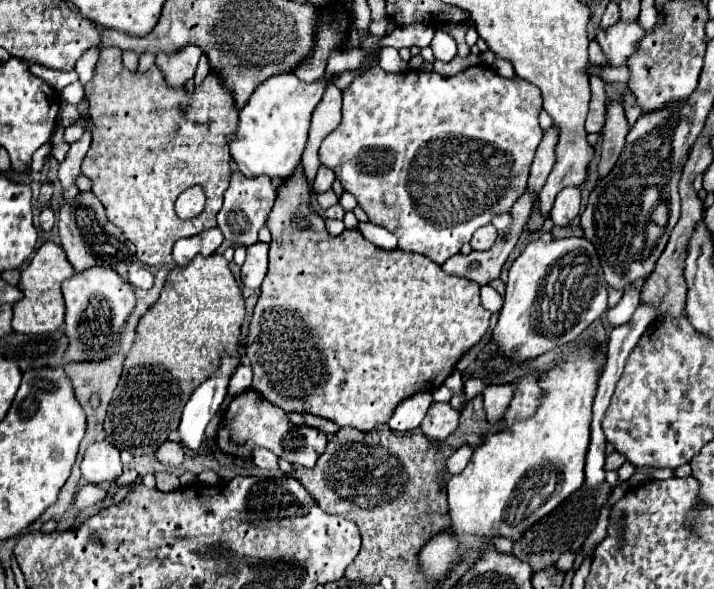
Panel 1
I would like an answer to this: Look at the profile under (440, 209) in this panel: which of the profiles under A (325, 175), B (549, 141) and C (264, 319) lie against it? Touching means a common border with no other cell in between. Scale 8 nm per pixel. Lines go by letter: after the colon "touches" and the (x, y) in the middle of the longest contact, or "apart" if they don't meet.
A: touches (329, 168)
B: touches (532, 159)
C: touches (420, 254)

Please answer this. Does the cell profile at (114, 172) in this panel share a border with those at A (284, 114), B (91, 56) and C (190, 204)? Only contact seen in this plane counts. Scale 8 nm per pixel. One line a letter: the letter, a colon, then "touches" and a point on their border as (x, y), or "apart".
A: touches (232, 134)
B: touches (94, 67)
C: touches (178, 197)

